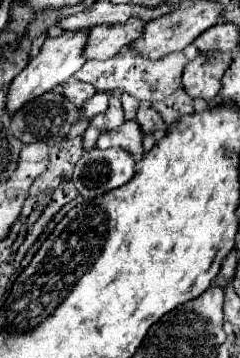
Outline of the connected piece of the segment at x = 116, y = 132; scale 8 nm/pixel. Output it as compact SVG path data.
M125 121L121 127L105 131L99 135L97 147L99 149L109 149L109 147L123 147L125 151L129 151L131 155L135 155L135 159L139 161L143 157L143 133L139 131L137 121Z

